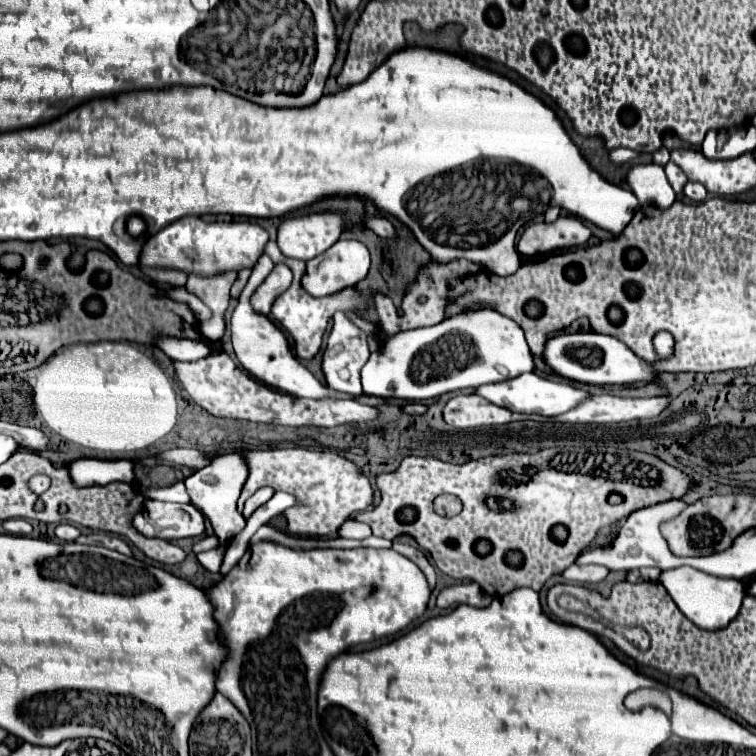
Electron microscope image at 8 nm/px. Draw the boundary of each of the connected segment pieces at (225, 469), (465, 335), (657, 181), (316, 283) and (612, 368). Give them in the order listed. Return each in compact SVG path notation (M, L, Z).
M239 453L219 455L211 465L207 465L201 471L195 471L193 475L189 475L185 479L185 487L187 487L187 493L191 497L191 503L197 505L197 509L201 509L207 515L207 519L211 521L213 531L219 539L219 545L215 549L197 555L199 563L211 573L219 571L225 549L227 549L227 543L233 539L233 535L237 535L245 527L245 519L237 511L237 499L239 499L239 493L241 493L241 487L243 487L245 479L247 479L247 467L245 467L243 457L239 457Z
M471 311L449 317L435 327L411 329L389 337L387 343L381 343L381 347L371 353L361 369L361 383L365 395L427 401L451 391L475 389L531 371L535 371L535 363L523 329L497 311Z
M649 163L631 167L627 183L641 205L669 209L675 203L675 191L671 189L661 165Z
M340 239L323 255L307 261L307 271L301 279L301 285L307 293L315 297L331 295L337 291L343 291L347 287L357 285L361 279L365 279L371 265L371 256L367 247L357 240Z
M565 333L557 335L547 341L543 361L561 377L567 377L571 381L589 383L589 385L629 385L639 381L653 381L655 373L651 373L651 367L635 357L625 345L621 345L619 339L611 335L599 335L599 333Z

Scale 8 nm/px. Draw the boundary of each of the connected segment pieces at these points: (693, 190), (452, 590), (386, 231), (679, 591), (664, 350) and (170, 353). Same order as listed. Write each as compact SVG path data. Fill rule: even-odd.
M685 183L683 193L685 193L691 201L695 201L695 203L701 203L701 201L707 199L707 191L705 191L705 187L699 185L699 183Z
M459 583L445 587L437 597L439 607L447 607L449 601L467 601L471 607L487 607L491 603L491 595L487 595L477 583Z
M369 217L369 219L365 219L365 225L367 225L367 229L371 229L375 235L379 235L379 237L393 237L395 235L395 229L393 229L393 225L391 222L385 217Z
M679 567L663 571L659 581L675 601L675 605L693 621L697 627L703 627L707 631L717 631L729 625L729 621L739 613L741 601L745 597L745 585L737 579L721 579L707 575L703 571L697 571L693 567Z
M657 333L653 339L655 351L661 353L661 357L671 357L673 353L673 337L669 333Z
M157 337L153 341L167 357L173 361L195 361L213 353L207 339L177 339L177 337Z

